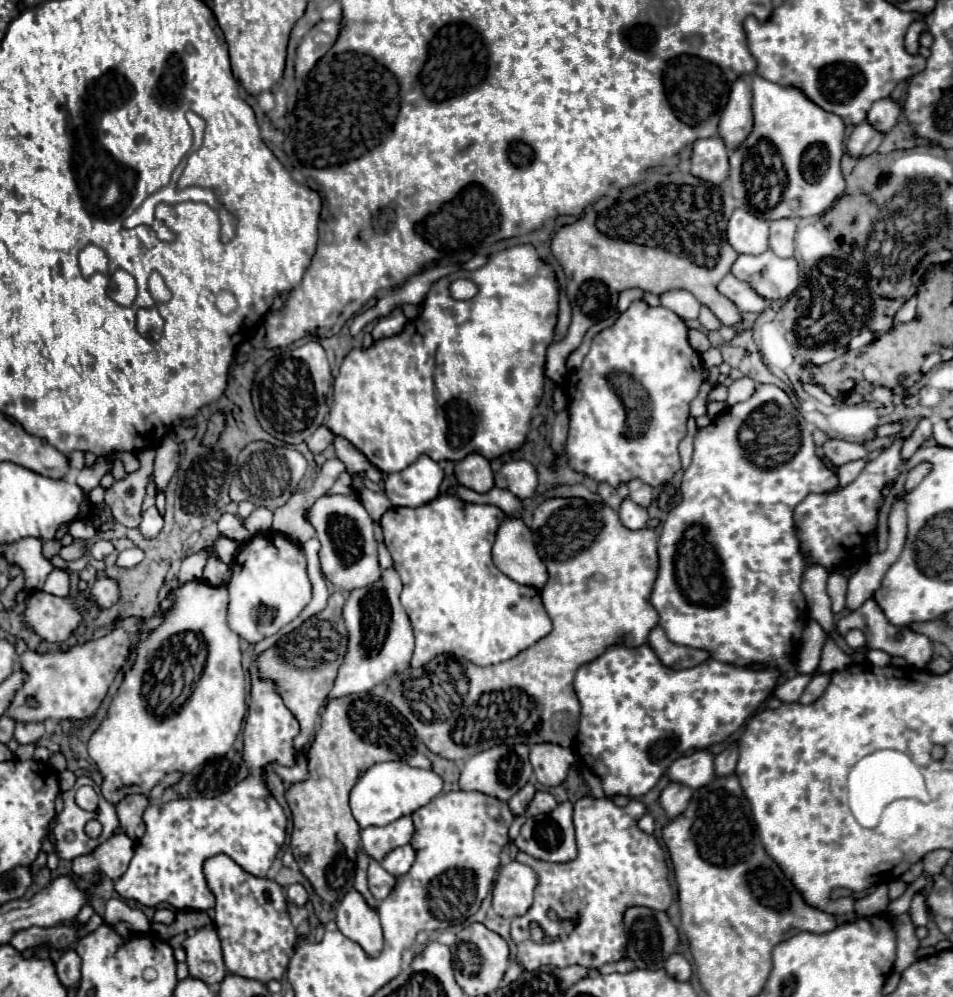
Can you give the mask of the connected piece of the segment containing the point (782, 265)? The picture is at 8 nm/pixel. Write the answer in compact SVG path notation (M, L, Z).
M770 249L762 255L740 255L732 265L732 273L748 281L764 299L786 299L798 287L796 259L776 257Z

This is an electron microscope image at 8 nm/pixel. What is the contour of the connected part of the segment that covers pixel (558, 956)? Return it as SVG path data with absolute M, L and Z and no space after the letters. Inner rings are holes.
M582 797L574 803L574 825L576 825L576 843L578 843L578 857L574 861L566 863L550 863L550 861L540 861L534 859L526 853L518 853L516 861L530 865L536 875L538 875L538 891L534 891L534 905L528 909L524 917L512 919L512 941L516 943L516 959L518 963L534 971L540 965L554 965L554 967L568 967L568 965L584 965L588 969L600 969L604 963L610 961L620 961L626 957L626 943L624 943L624 913L632 905L648 907L648 909L658 909L666 911L674 899L672 887L668 883L668 865L664 851L660 843L656 841L654 835L648 835L640 831L638 819L646 815L646 807L640 801L630 801L624 807L614 805L610 799L592 799L592 797ZM554 885L570 885L570 905L564 905L562 895L566 895L566 887L554 887ZM548 911L556 913L558 919L550 919ZM562 921L572 923L570 933L562 933ZM530 923L538 923L546 935L550 935L552 941L548 943L534 943L530 939Z

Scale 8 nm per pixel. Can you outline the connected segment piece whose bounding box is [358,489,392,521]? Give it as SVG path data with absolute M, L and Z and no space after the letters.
M362 489L358 497L360 497L364 509L370 513L370 517L374 521L378 521L392 507L392 503L388 501L388 497L384 493L376 493L376 491L370 491L370 489Z

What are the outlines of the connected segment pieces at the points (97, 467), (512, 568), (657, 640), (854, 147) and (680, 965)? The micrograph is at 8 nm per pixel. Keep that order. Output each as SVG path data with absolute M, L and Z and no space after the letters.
M98 457L98 461L96 461L92 467L84 467L84 469L78 473L78 477L76 477L78 487L80 487L86 495L90 495L90 491L100 485L100 479L104 477L106 471L110 471L110 467L112 467L112 463L110 463L106 457Z
M504 517L496 531L496 543L492 549L496 567L520 585L542 589L548 573L536 551L532 531L522 517Z
M656 625L648 635L648 645L654 649L654 653L660 657L660 661L672 669L688 669L694 665L700 665L702 661L710 659L710 653L704 649L694 649L686 645L672 643L664 629Z
M864 121L864 123L856 125L854 131L850 133L850 139L846 143L846 155L850 159L868 157L870 153L874 153L878 149L882 139L884 139L884 135L880 135L872 125L868 125Z
M674 953L672 957L668 957L664 969L666 969L666 973L668 973L670 977L680 979L680 981L688 981L690 975L692 975L692 967L690 967L690 963L688 963L686 957L680 955L680 953Z

